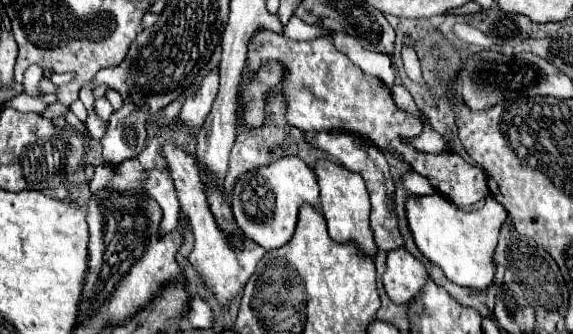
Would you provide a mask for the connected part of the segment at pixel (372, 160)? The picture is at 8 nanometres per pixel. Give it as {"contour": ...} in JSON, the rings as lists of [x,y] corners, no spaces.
{"contour":[[[320,132],[310,136],[310,142],[316,144],[320,150],[324,150],[326,154],[334,156],[344,168],[358,172],[364,182],[366,182],[366,190],[370,194],[370,228],[374,234],[374,242],[378,248],[400,248],[404,244],[404,238],[398,230],[398,220],[396,220],[396,212],[394,212],[394,180],[390,174],[390,166],[382,154],[382,150],[378,150],[376,146],[368,144],[364,138],[348,134],[348,132]]]}

